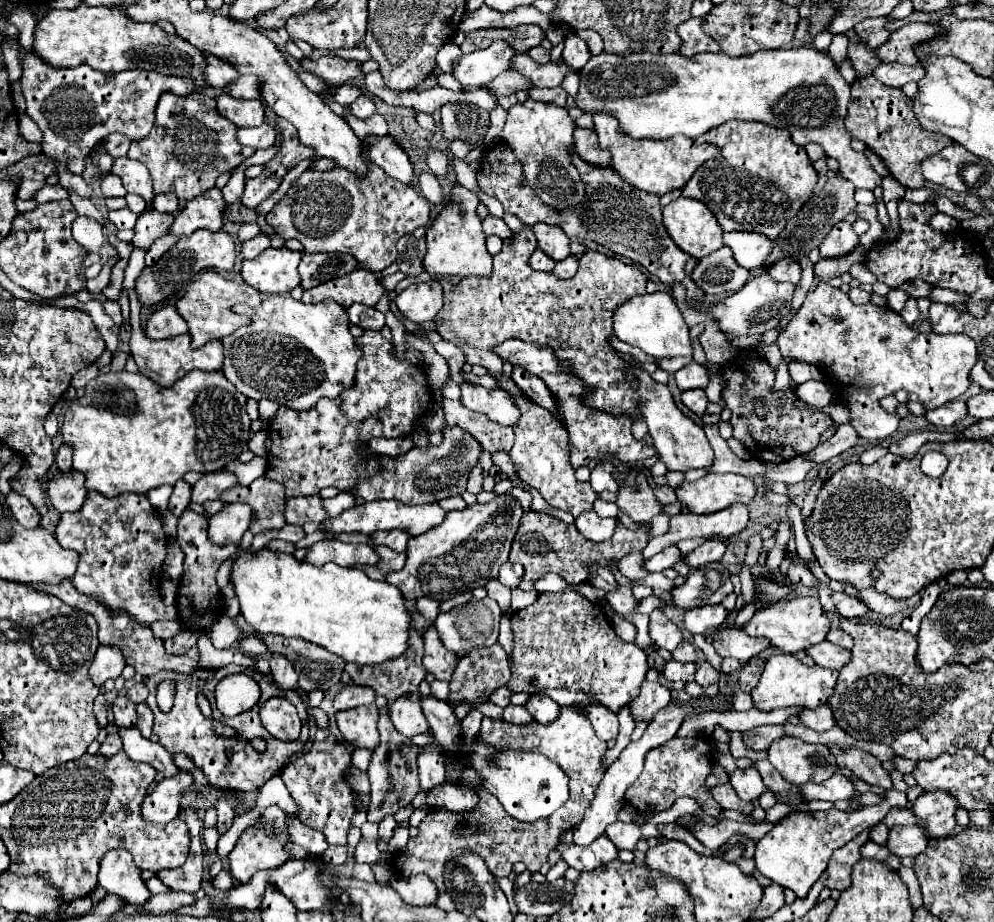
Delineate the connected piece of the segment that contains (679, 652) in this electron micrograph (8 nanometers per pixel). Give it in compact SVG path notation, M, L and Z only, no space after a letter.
M687 639L681 641L681 645L673 651L673 659L681 663L695 663L695 647Z

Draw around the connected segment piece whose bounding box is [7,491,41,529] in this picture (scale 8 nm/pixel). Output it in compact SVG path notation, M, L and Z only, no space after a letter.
M13 491L7 495L7 505L13 513L13 517L25 527L25 529L35 529L39 525L39 519L41 515L37 513L37 509L29 503L27 497L21 497L21 495L15 495Z

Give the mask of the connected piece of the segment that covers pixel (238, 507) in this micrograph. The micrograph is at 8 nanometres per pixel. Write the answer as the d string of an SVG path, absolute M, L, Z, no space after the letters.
M245 503L225 505L217 515L209 517L209 539L215 545L239 545L249 523L251 509Z

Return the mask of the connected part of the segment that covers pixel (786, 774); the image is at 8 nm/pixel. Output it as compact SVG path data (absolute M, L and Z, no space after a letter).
M781 737L767 747L767 759L785 781L823 783L835 773L835 757L825 745L809 745L799 737Z

